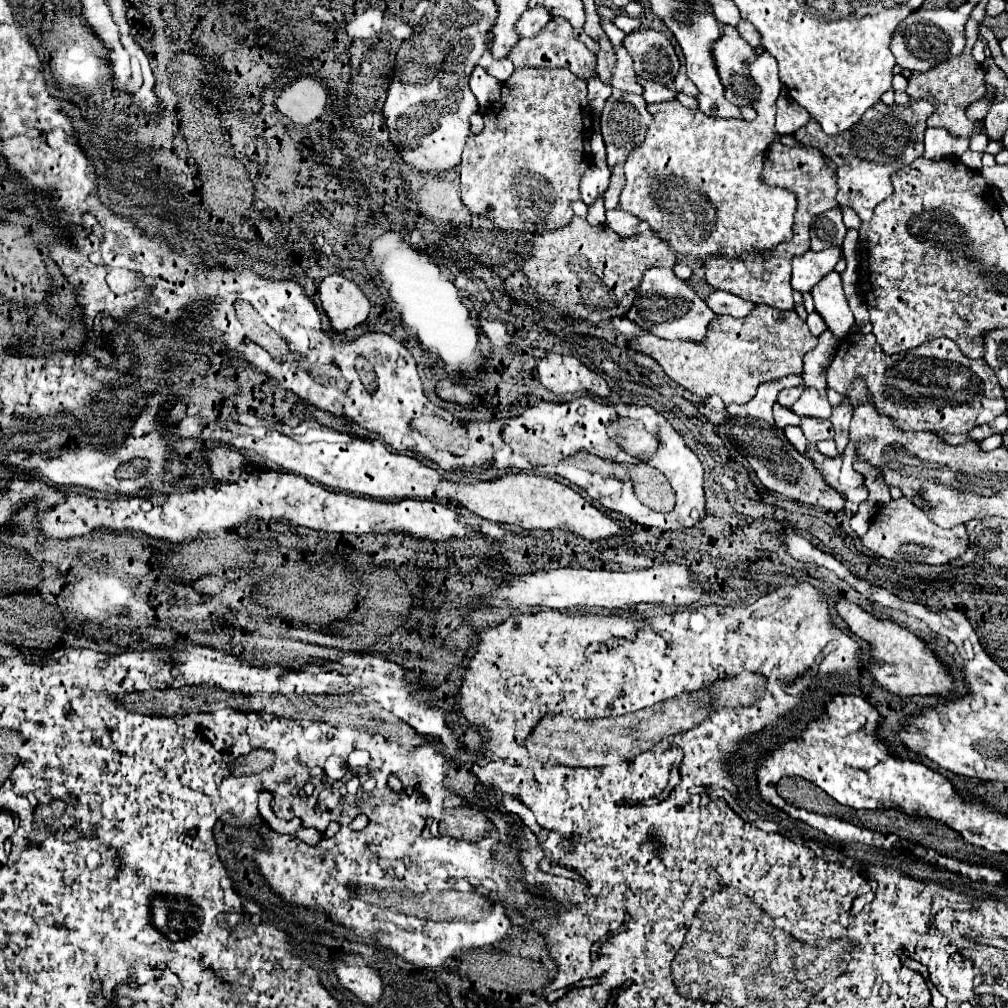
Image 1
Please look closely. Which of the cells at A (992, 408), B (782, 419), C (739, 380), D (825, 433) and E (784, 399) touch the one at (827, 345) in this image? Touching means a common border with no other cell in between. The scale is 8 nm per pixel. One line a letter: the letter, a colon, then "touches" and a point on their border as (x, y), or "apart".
A: touches (828, 365)
B: touches (795, 413)
C: touches (806, 353)
D: touches (815, 417)
E: touches (798, 396)

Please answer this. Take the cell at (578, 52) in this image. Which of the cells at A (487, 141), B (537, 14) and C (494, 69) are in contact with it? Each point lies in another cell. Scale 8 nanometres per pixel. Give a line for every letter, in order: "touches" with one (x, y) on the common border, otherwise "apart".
A: touches (552, 68)
B: touches (537, 33)
C: touches (511, 62)

